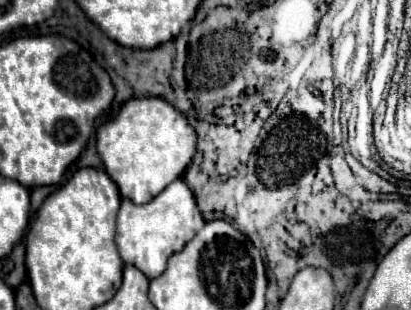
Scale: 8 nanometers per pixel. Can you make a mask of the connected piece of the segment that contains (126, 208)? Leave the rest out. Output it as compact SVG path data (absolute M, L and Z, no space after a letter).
M175 179L165 191L161 191L157 197L143 205L135 205L129 199L121 199L115 233L115 243L121 259L141 269L149 279L161 275L173 251L181 251L181 247L195 235L195 219L195 197L183 179Z

